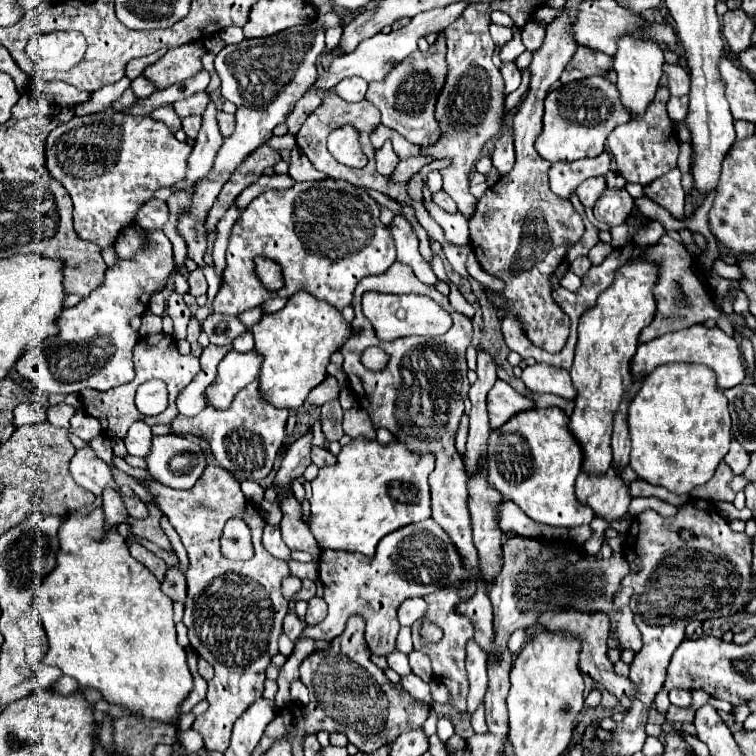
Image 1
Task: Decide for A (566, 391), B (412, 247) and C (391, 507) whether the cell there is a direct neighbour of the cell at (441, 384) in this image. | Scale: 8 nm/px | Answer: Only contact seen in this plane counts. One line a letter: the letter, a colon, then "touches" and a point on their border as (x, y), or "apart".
A: apart
B: touches (414, 273)
C: touches (428, 474)

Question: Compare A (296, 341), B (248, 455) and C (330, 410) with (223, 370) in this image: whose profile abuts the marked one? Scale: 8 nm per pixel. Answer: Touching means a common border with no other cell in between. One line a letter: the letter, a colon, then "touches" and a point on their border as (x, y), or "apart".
A: touches (260, 361)
B: touches (233, 399)
C: apart

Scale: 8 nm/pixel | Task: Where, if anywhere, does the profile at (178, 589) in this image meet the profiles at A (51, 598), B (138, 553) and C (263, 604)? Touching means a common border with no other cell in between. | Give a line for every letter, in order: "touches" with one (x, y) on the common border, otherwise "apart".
A: touches (165, 594)
B: touches (164, 575)
C: touches (186, 587)

